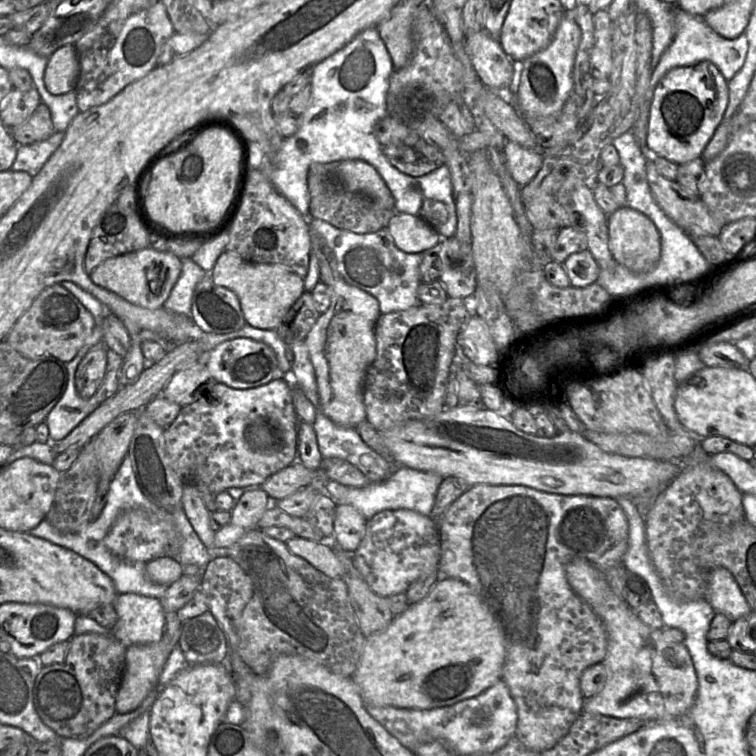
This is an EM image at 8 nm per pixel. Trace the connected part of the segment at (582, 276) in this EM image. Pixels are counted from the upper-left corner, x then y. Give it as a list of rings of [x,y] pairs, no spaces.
[[[588,249],[571,254],[563,263],[570,285],[582,288],[595,283],[601,267]]]

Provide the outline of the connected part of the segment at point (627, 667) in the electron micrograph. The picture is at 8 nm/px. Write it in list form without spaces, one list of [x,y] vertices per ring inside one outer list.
[[[581,558],[571,560],[566,565],[566,577],[573,591],[601,618],[608,638],[606,655],[602,661],[607,672],[606,683],[594,697],[585,700],[583,712],[618,719],[638,719],[647,724],[671,720],[685,714],[695,701],[698,681],[691,656],[683,642],[667,641],[662,633],[663,629],[657,630],[645,625],[637,617],[635,610],[613,593],[605,573],[590,562]]]

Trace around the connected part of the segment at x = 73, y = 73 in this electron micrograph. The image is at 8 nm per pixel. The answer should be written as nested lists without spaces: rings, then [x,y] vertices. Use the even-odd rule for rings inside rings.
[[[68,44],[57,49],[48,58],[44,84],[51,94],[65,94],[75,90],[78,75],[78,54],[75,46]]]

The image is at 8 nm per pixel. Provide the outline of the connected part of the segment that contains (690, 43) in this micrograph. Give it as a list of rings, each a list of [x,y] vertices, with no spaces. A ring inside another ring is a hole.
[[[680,8],[676,9],[675,19],[677,33],[652,73],[651,88],[655,88],[666,73],[673,68],[690,66],[701,61],[710,61],[716,65],[727,81],[731,80],[742,68],[749,48],[745,33],[735,39],[724,38],[707,25],[703,17],[689,14]]]

